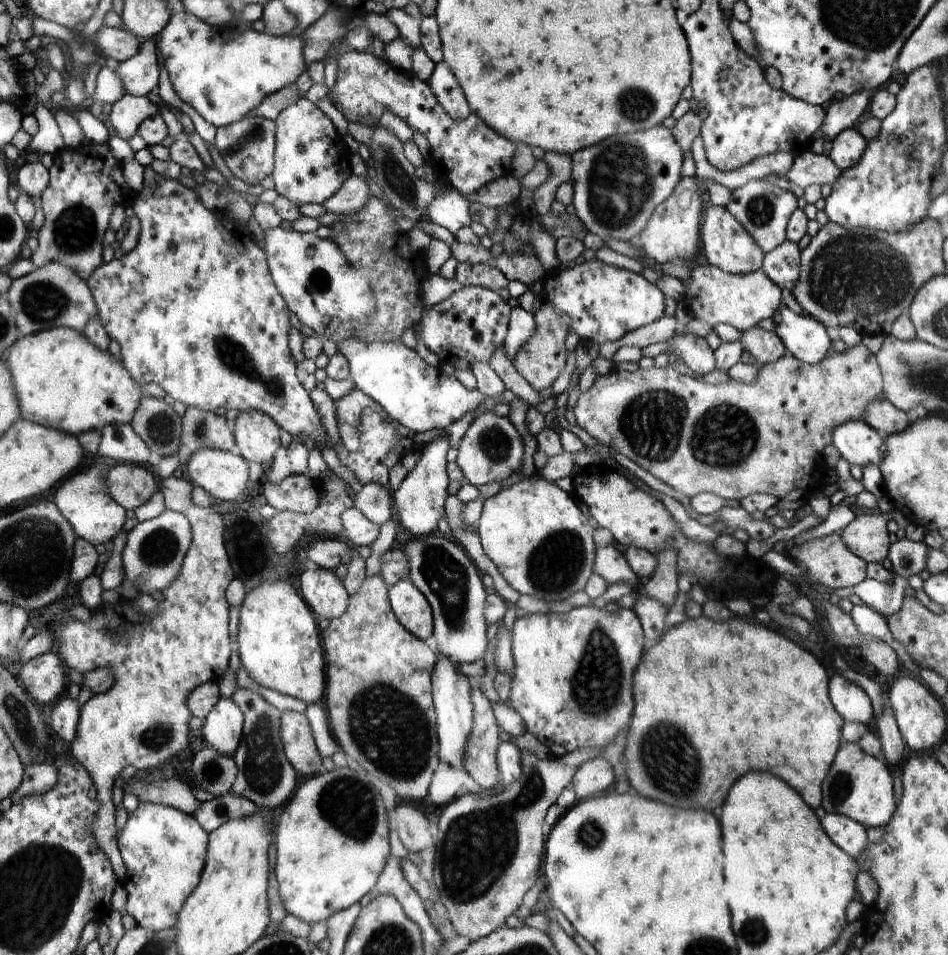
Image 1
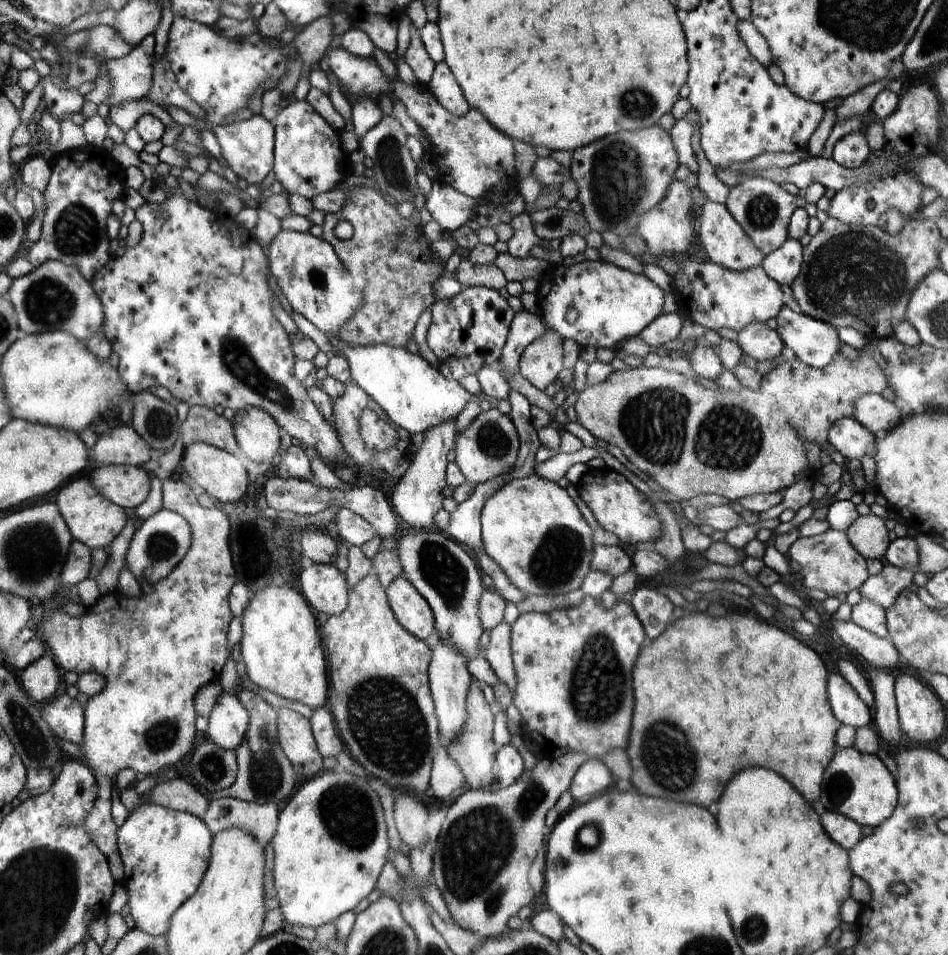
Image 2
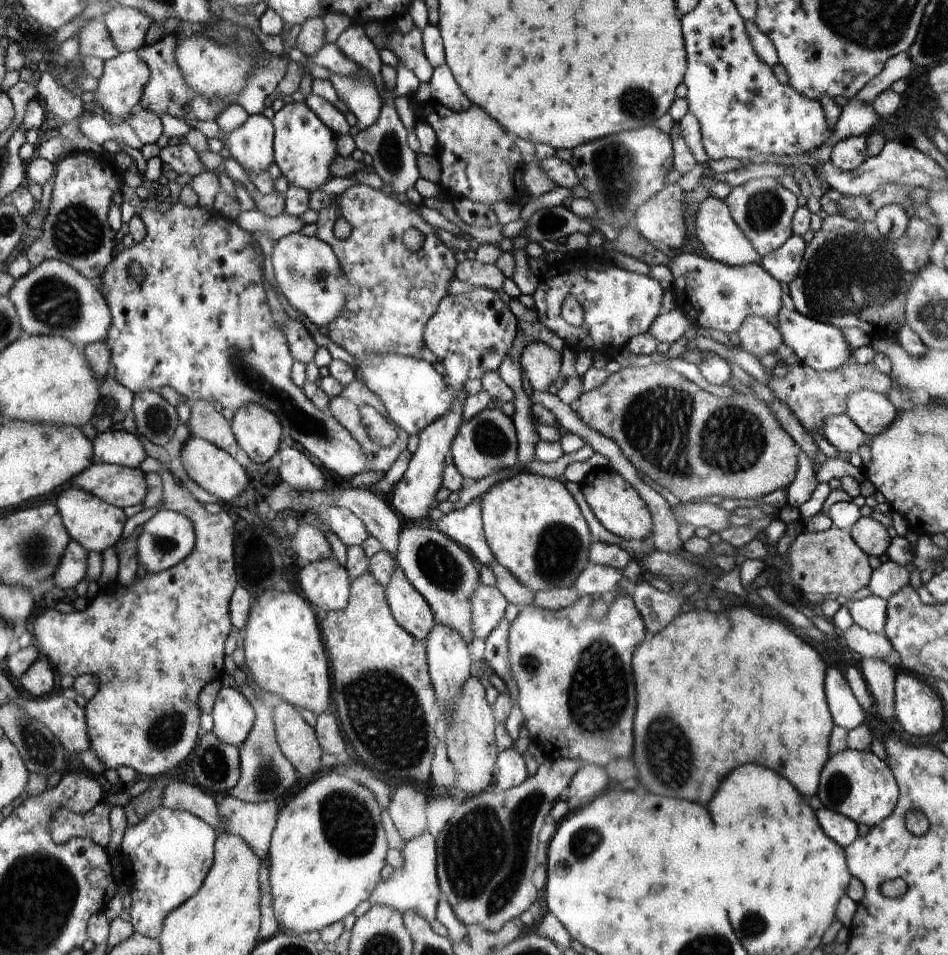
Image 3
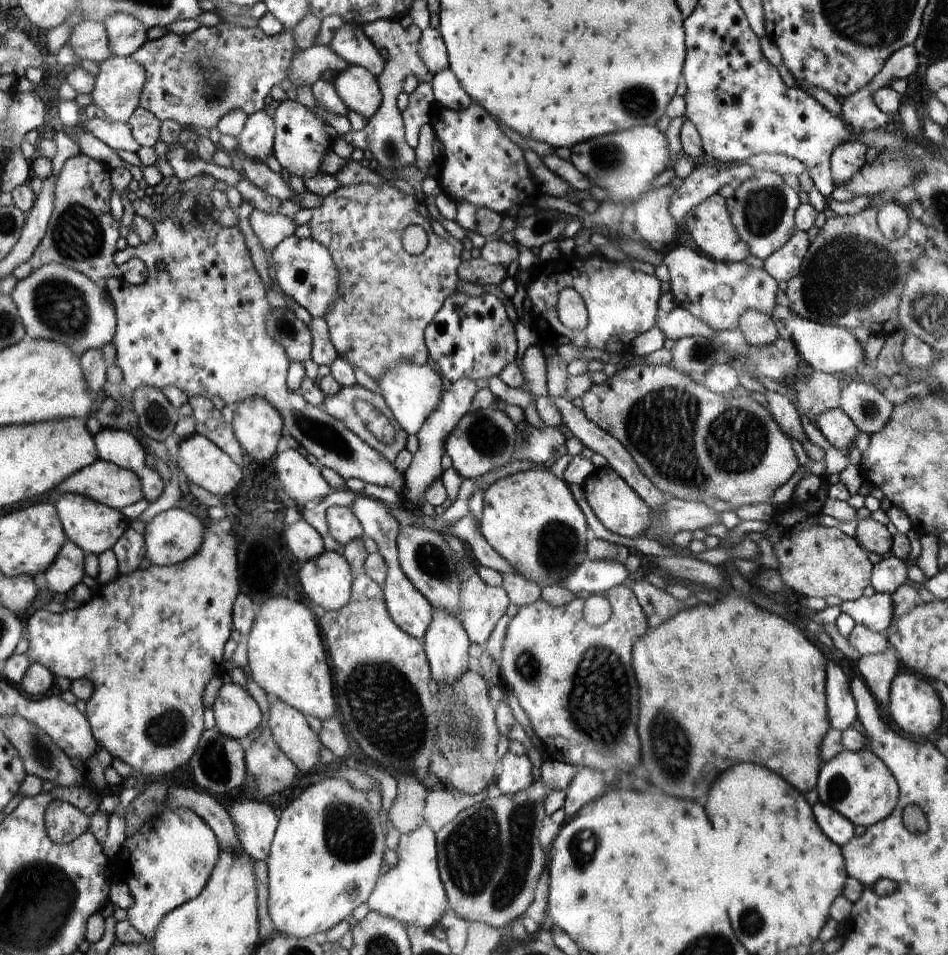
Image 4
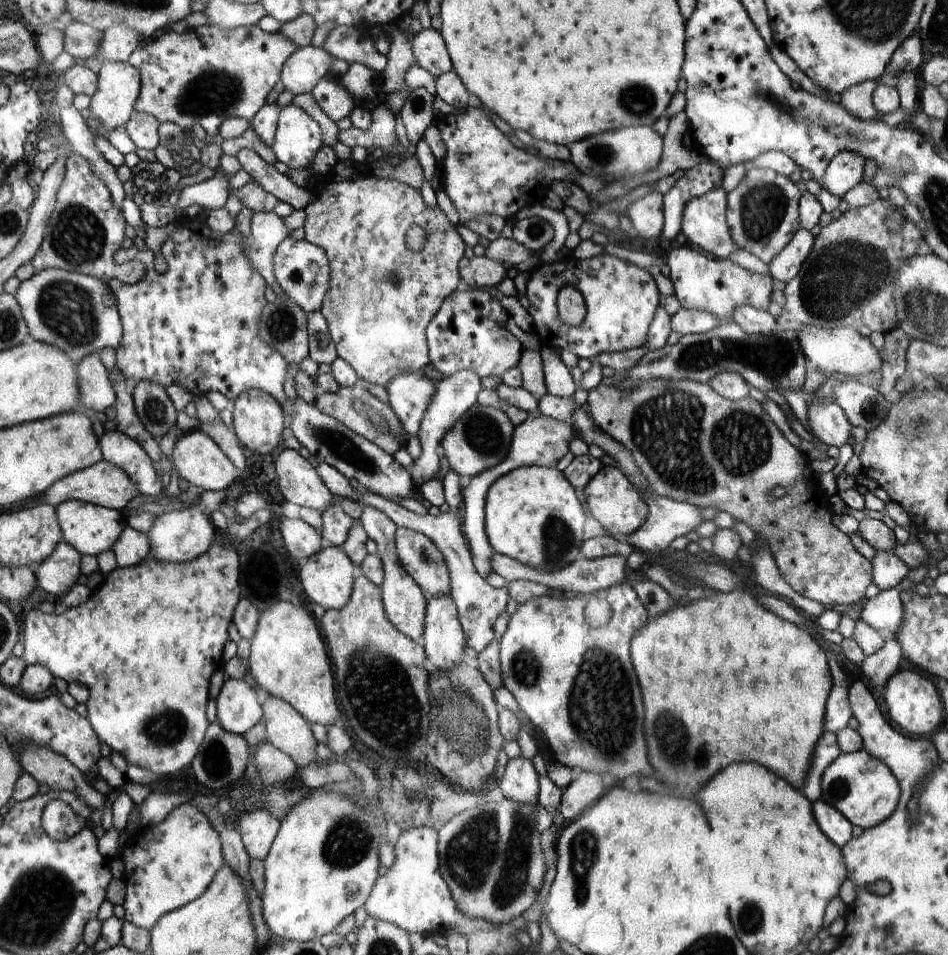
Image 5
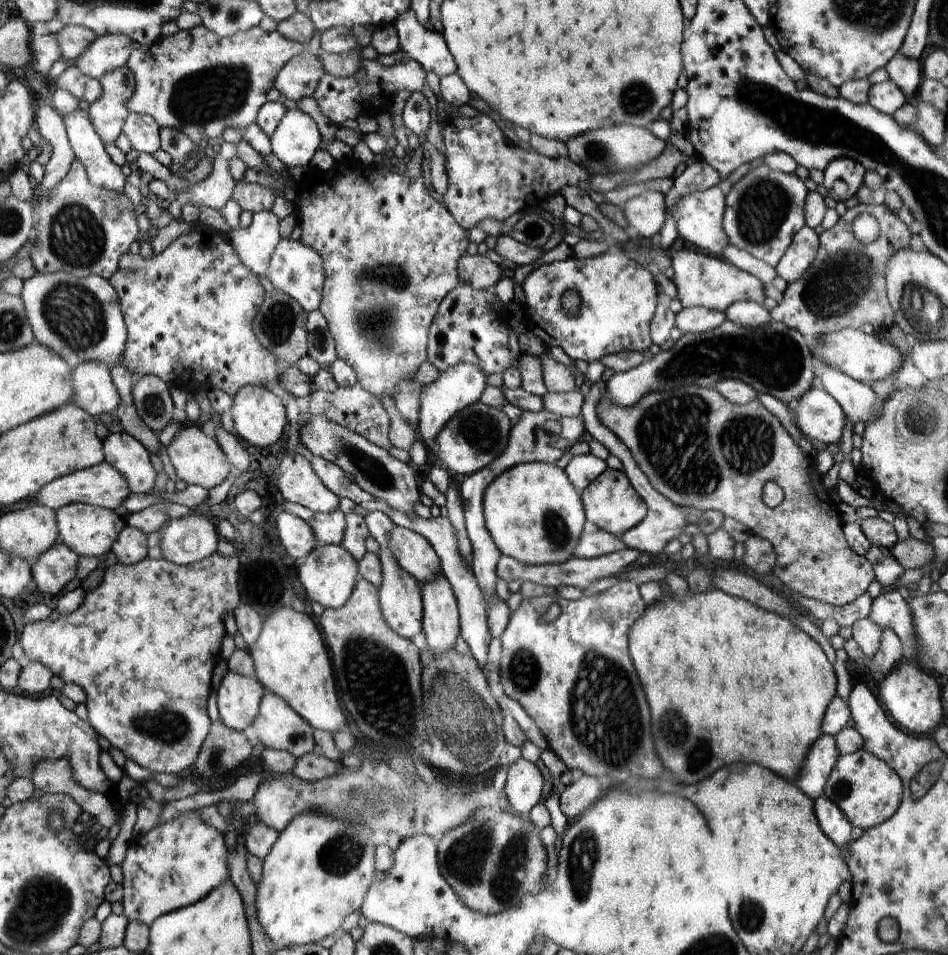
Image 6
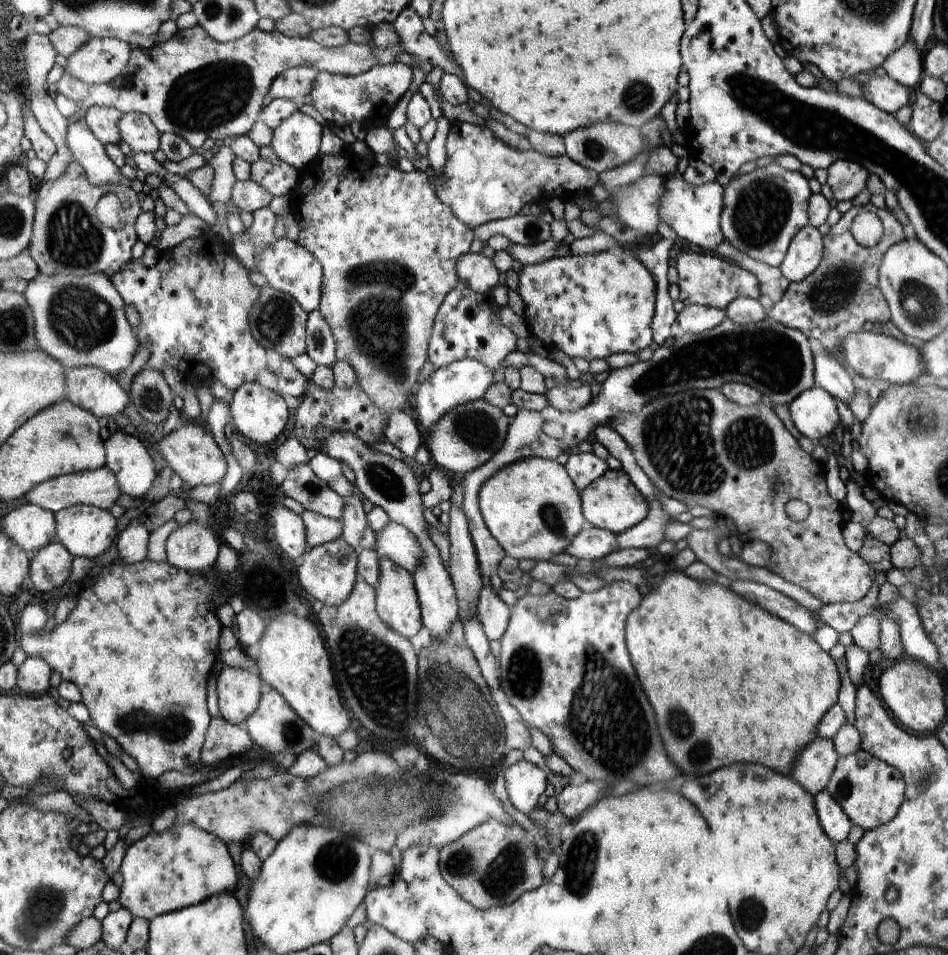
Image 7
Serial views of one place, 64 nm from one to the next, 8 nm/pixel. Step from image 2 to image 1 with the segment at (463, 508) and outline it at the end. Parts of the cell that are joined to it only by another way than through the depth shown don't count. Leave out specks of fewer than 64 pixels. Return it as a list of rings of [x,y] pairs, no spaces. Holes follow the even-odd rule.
[[[516,397],[510,402],[509,415],[507,416],[520,433],[522,442],[524,442],[524,466],[522,466],[522,468],[526,468],[526,476],[521,477],[520,472],[516,472],[516,474],[512,474],[510,478],[506,478],[506,480],[502,480],[502,482],[491,482],[486,486],[480,486],[480,488],[478,488],[478,492],[480,492],[478,498],[474,501],[464,503],[462,522],[464,522],[464,528],[466,528],[466,530],[472,530],[472,532],[478,530],[478,520],[481,516],[484,501],[488,497],[496,496],[496,494],[504,490],[504,488],[510,488],[512,484],[518,484],[518,482],[522,482],[523,478],[528,479],[528,476],[532,476],[532,474],[536,472],[537,468],[535,467],[534,458],[538,448],[536,444],[537,440],[535,436],[528,434],[526,422],[524,422],[528,409],[526,402]]]

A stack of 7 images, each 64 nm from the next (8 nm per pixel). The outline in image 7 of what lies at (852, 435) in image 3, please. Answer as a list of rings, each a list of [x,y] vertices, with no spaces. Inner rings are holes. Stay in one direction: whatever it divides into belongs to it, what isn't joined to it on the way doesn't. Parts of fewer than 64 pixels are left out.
[[[817,385],[790,402],[788,410],[798,432],[815,443],[831,433],[840,433],[841,419],[834,398]]]

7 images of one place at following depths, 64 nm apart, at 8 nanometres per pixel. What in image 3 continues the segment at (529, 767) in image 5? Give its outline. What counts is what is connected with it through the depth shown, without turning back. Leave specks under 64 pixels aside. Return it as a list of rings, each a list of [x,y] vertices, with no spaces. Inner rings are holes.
[[[512,748],[497,754],[496,768],[493,785],[502,790],[520,786],[529,776],[526,760]]]

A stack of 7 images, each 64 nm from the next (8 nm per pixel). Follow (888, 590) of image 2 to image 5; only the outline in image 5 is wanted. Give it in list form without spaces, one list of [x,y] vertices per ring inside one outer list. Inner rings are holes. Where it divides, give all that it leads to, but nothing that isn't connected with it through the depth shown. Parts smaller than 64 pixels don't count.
[[[876,551],[876,556],[871,561],[872,584],[881,591],[892,590],[906,584],[910,569],[892,552]]]

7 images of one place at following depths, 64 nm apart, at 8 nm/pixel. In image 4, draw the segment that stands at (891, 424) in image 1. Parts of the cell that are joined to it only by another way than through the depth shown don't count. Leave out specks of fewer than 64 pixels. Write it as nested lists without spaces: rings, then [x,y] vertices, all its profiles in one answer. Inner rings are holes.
[[[850,382],[840,392],[840,408],[868,436],[880,432],[894,412],[894,406],[881,390],[861,382]]]

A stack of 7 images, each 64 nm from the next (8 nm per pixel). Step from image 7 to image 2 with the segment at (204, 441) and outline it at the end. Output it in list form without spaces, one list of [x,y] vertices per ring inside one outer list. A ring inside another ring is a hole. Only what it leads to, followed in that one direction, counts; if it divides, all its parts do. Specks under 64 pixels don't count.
[[[201,442],[190,444],[183,452],[181,467],[200,488],[204,489],[204,492],[219,502],[236,502],[248,490],[248,473],[242,461],[233,454],[215,446]]]

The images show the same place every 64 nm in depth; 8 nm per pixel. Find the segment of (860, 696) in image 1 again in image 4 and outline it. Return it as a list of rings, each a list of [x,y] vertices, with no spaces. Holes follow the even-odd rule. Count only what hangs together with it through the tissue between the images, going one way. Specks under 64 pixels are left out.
[[[827,661],[826,698],[828,698],[828,722],[836,730],[846,730],[858,720],[855,700],[850,694],[848,676],[840,665]]]

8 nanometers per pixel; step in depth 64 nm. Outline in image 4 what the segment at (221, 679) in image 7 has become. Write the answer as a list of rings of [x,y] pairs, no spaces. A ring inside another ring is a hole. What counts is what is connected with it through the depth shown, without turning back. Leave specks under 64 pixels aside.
[[[226,679],[212,706],[220,734],[246,742],[258,730],[265,712],[252,698],[245,685]]]

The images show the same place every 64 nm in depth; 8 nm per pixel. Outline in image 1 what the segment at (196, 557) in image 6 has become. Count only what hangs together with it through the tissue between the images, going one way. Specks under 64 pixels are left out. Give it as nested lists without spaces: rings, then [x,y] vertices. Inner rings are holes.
[[[166,509],[156,518],[139,522],[126,535],[121,558],[124,578],[134,584],[138,594],[158,596],[180,574],[193,538],[188,518],[182,513]]]

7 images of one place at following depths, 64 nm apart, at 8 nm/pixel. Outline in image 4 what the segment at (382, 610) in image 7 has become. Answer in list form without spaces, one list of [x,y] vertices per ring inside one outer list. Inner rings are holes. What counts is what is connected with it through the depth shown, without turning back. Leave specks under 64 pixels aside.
[[[360,494],[356,495],[356,498],[350,503],[350,510],[352,510],[352,514],[356,516],[358,522],[362,525],[365,538],[372,538],[372,540],[376,542],[378,552],[382,554],[382,558],[384,558],[384,562],[386,562],[388,572],[386,582],[382,588],[385,606],[388,608],[392,620],[394,620],[396,626],[404,630],[406,634],[422,642],[424,635],[428,632],[428,628],[430,628],[430,622],[432,622],[433,608],[428,600],[412,586],[412,582],[406,578],[406,574],[404,574],[404,571],[400,568],[396,542],[399,533],[398,521],[380,504],[379,500]]]

